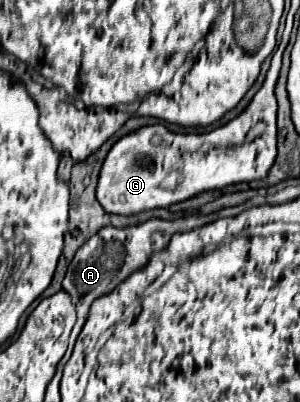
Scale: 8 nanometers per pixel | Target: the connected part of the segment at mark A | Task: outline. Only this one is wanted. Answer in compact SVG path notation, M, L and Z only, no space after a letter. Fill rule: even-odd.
M254 198L254 200L248 200L240 206L232 206L232 208L222 208L214 214L208 214L208 216L186 216L186 218L180 218L180 220L174 220L174 222L168 222L168 220L160 220L160 218L152 218L144 224L138 224L138 226L130 226L130 228L114 228L114 226L104 226L100 228L74 256L74 260L70 262L68 266L68 272L66 272L66 278L64 278L64 290L72 296L72 304L76 306L76 312L78 312L78 322L74 326L74 332L78 334L82 330L82 326L86 324L86 318L88 318L88 310L92 306L92 302L100 296L106 296L112 292L114 286L118 286L120 282L124 282L130 274L142 270L154 252L162 252L168 248L168 242L174 234L178 232L190 232L190 230L196 230L200 226L206 226L218 218L226 218L226 216L238 216L240 212L248 210L248 208L254 208L254 206L260 206L262 204L262 198Z

